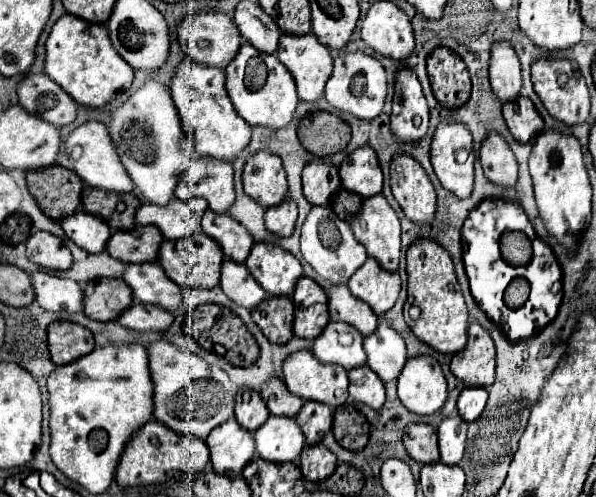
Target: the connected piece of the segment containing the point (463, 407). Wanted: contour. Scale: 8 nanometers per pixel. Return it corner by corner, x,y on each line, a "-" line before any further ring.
464,387
458,397
458,411
464,421
476,421
486,405
486,387

